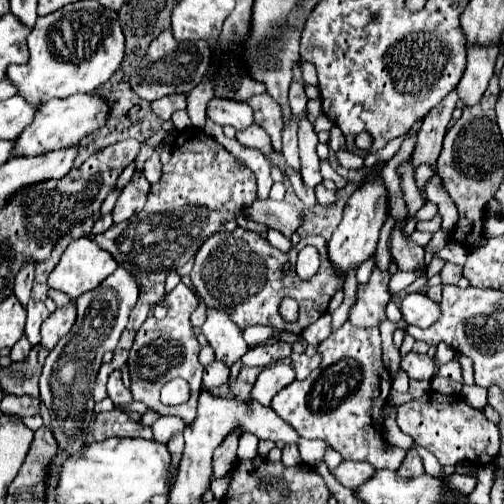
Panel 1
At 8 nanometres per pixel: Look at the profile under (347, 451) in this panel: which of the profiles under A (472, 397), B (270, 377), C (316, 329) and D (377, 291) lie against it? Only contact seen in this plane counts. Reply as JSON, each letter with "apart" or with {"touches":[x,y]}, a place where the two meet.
{"A":"apart","B":{"touches":[280,390]},"C":{"touches":[325,338]},"D":{"touches":[360,326]}}

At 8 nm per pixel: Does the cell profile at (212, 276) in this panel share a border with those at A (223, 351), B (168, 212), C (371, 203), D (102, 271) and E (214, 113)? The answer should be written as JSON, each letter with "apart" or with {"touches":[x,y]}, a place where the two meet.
{"A":{"touches":[228,314]},"B":{"touches":[203,242]},"C":{"touches":[331,264]},"D":"apart","E":"apart"}

